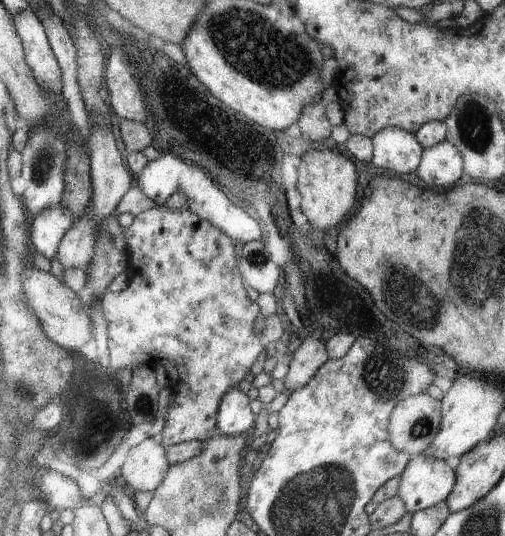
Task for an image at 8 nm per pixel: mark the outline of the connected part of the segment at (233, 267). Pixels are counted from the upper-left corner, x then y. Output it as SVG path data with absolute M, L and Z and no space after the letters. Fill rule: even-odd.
M157 205L144 210L134 215L132 223L124 230L124 237L128 251L128 261L124 273L127 276L128 284L121 291L116 293L109 292L100 298L100 309L106 320L109 371L114 372L117 369L125 368L125 366L135 368L137 365L143 364L145 360L147 362L159 360L159 365L163 364L163 368L167 368L167 378L173 395L171 396L171 403L164 409L164 425L159 433L159 437L157 437L158 442L165 448L183 441L200 440L203 442L209 437L214 437L218 434L215 421L221 397L230 388L237 387L237 384L243 379L245 372L249 370L255 358L265 348L271 347L273 345L271 342L275 342L283 334L281 320L279 320L276 314L267 315L264 318L263 333L260 336L255 334L254 323L256 316L260 313L260 308L256 301L251 301L245 293L245 284L233 253L234 244L218 228L211 226L210 222L200 219L195 214L191 214L187 209L170 211L163 205Z

